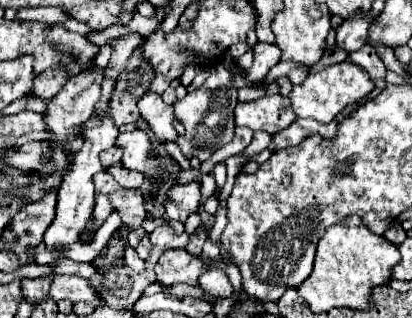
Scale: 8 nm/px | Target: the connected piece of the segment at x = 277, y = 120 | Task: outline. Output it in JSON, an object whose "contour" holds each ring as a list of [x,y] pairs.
{"contour":[[[263,96],[253,102],[239,102],[235,108],[235,124],[251,130],[279,132],[295,122],[297,116],[291,110],[291,102],[283,96]]]}

